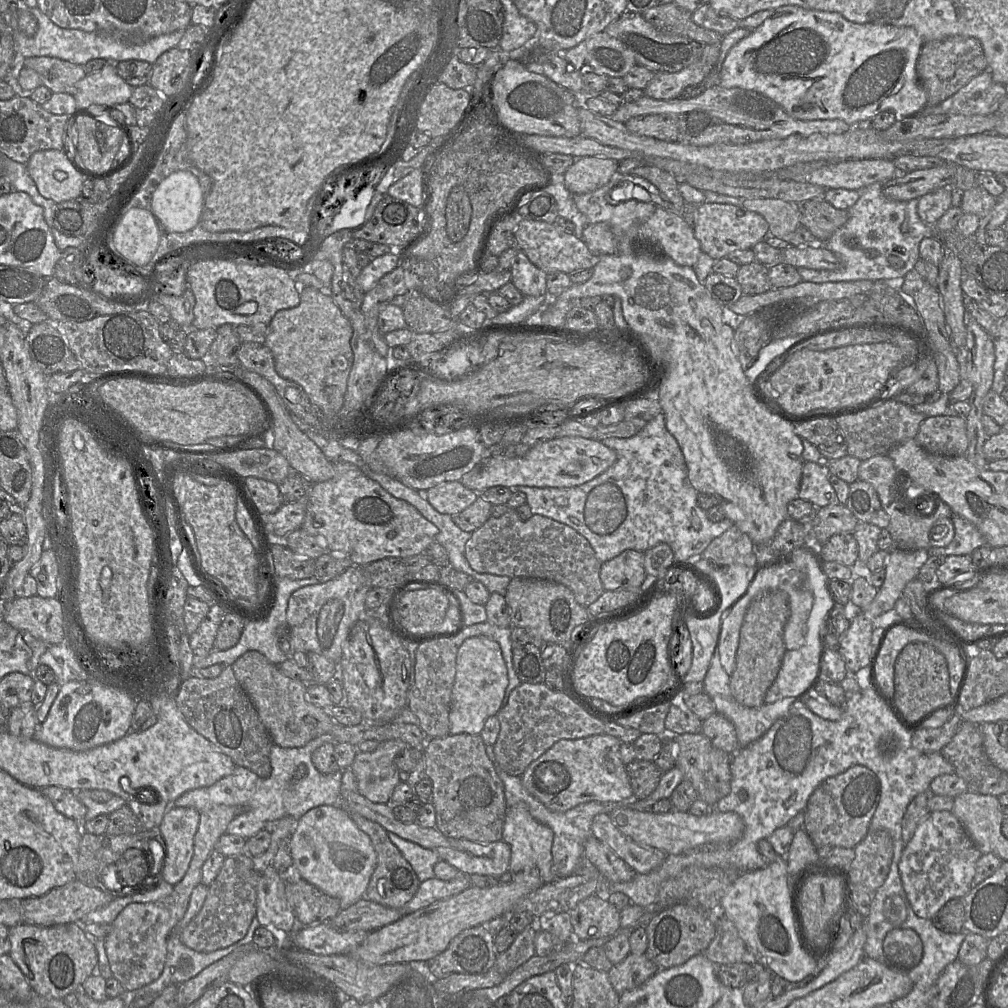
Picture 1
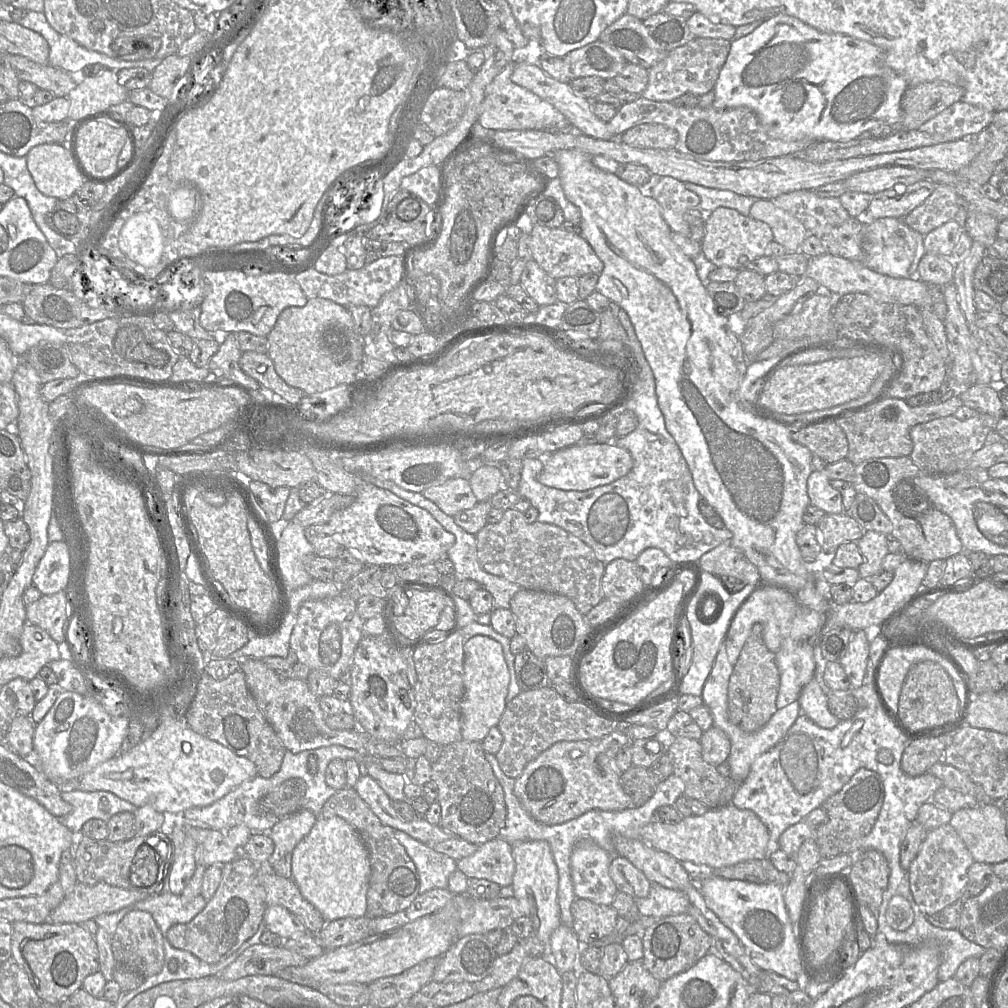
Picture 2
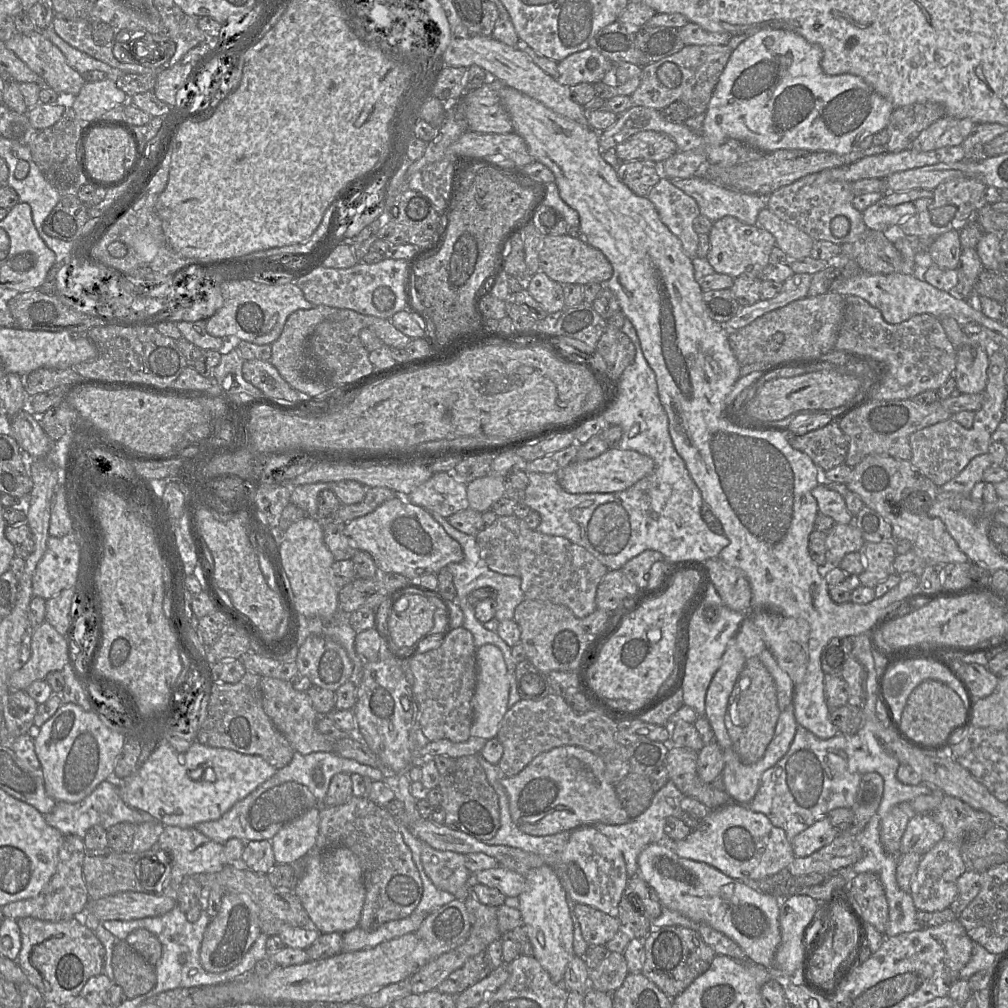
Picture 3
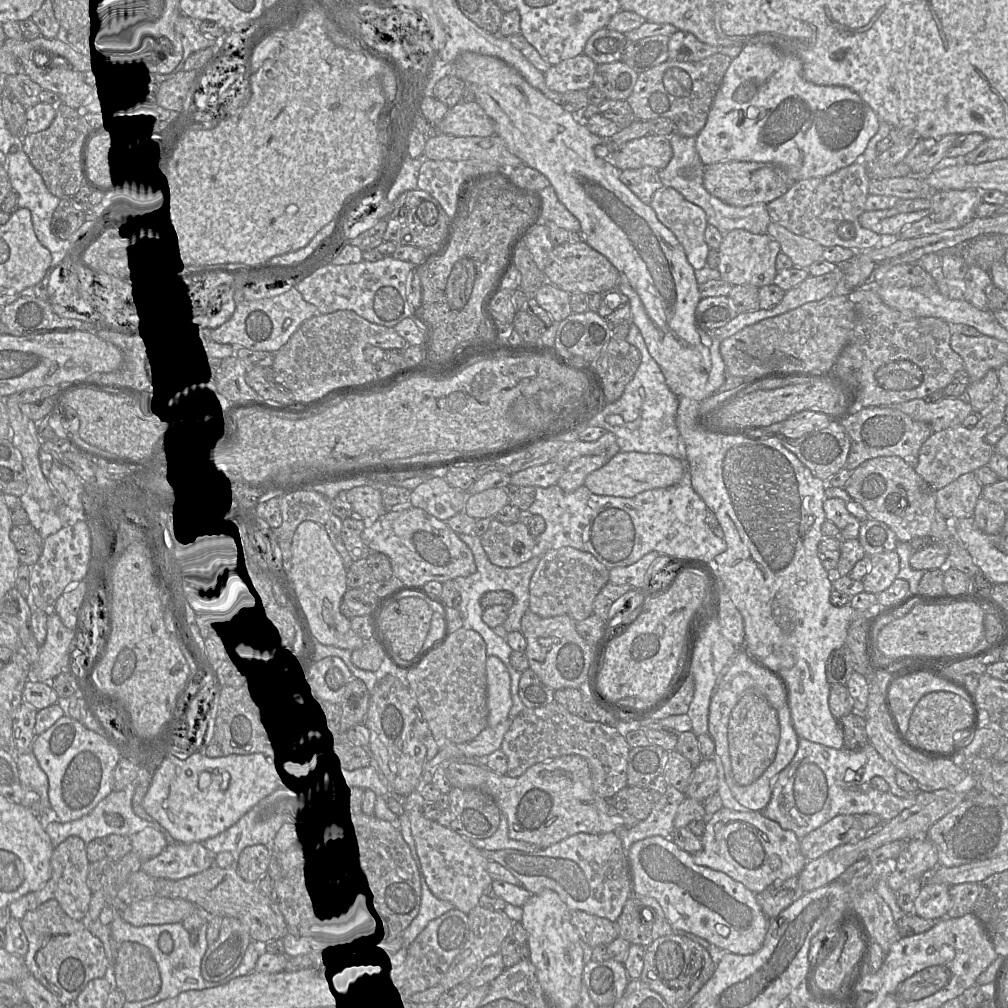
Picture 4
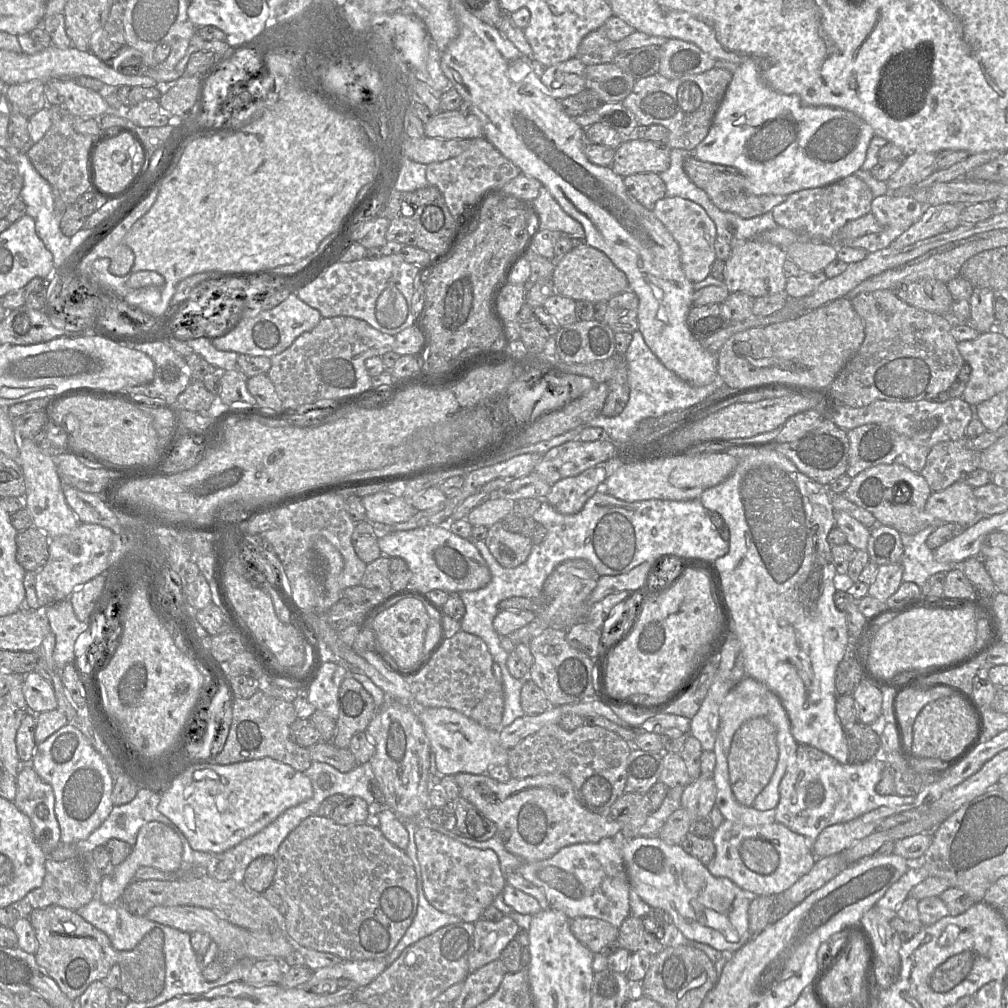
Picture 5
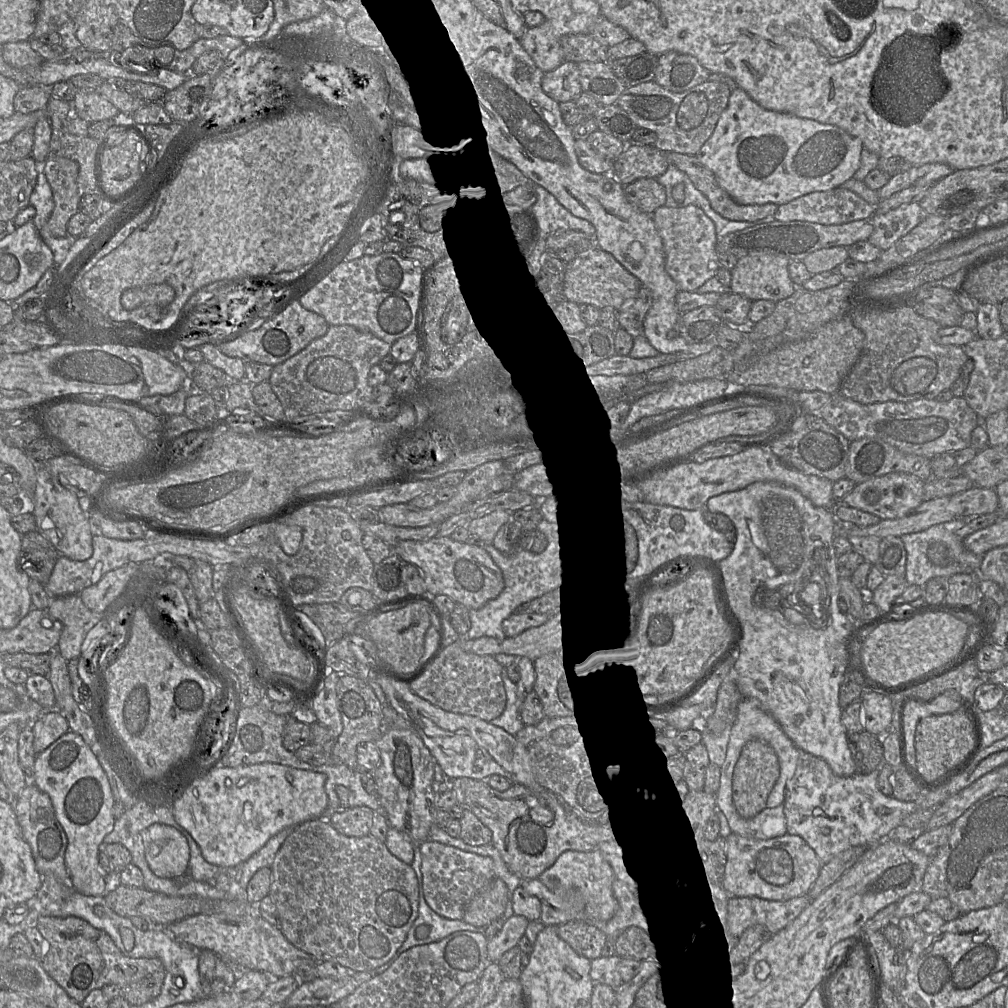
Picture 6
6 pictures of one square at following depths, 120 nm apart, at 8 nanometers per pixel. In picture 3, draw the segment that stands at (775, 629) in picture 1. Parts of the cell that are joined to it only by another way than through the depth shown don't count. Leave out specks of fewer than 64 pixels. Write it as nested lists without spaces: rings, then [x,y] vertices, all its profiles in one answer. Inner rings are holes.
[[[758,657],[747,659],[735,682],[725,714],[725,726],[733,749],[744,765],[762,759],[773,739],[780,712],[773,677]]]

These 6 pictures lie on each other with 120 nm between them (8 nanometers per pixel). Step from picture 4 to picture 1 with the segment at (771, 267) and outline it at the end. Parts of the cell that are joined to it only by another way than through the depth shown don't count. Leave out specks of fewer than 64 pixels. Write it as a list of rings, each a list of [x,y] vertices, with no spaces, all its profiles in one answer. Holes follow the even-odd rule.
[[[707,202],[697,206],[693,231],[702,251],[714,260],[725,258],[734,251],[751,250],[757,243],[766,240],[770,234],[769,225],[760,214],[732,204]]]

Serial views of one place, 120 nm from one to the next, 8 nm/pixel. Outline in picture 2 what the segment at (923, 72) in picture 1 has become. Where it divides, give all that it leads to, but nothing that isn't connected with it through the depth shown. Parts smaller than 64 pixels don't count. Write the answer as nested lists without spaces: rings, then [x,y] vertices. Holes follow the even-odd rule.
[[[932,81],[909,86],[902,96],[902,120],[895,129],[919,130],[931,118],[962,100],[964,88],[960,84]]]

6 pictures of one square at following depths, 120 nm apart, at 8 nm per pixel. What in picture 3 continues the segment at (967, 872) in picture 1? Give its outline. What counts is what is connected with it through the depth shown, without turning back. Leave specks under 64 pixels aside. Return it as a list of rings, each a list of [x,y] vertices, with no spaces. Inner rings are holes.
[[[942,839],[922,855],[917,872],[910,886],[910,894],[917,910],[942,911],[949,908],[957,897],[957,881],[966,871],[966,863],[958,845]]]

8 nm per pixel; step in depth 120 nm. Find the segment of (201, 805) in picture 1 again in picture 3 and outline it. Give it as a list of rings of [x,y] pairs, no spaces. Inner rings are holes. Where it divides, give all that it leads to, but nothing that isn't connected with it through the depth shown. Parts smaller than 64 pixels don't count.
[[[295,751],[287,766],[277,770],[271,778],[235,803],[219,819],[198,823],[195,828],[220,844],[224,844],[230,838],[238,838],[243,842],[270,841],[284,825],[306,811],[323,805],[330,781],[338,773],[356,773],[369,777],[372,781],[383,780],[383,773],[379,769],[353,759],[343,758],[334,752],[313,752],[302,755]]]

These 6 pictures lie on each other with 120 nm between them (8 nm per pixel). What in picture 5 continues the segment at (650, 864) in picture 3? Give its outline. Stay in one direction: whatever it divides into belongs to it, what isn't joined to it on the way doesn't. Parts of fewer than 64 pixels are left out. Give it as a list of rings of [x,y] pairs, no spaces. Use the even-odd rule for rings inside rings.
[[[638,836],[624,841],[622,855],[631,888],[646,904],[665,911],[689,941],[697,941],[720,952],[734,954],[752,938],[748,920],[751,901],[745,897],[744,890],[728,878],[713,876],[698,859],[687,854],[680,845],[668,845],[659,837]]]

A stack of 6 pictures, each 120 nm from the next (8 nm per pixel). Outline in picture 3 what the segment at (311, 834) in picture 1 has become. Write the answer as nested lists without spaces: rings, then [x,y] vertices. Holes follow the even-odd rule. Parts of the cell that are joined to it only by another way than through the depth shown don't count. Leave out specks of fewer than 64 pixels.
[[[328,848],[317,855],[305,855],[307,865],[294,893],[320,933],[345,933],[358,926],[365,900],[363,870],[357,856],[348,848]]]

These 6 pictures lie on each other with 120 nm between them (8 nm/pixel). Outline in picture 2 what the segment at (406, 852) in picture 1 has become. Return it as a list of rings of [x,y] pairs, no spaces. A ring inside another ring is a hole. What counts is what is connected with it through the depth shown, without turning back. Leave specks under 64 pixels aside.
[[[395,829],[394,835],[415,864],[420,879],[419,894],[435,888],[448,887],[449,876],[458,869],[455,860],[424,845],[401,830]]]

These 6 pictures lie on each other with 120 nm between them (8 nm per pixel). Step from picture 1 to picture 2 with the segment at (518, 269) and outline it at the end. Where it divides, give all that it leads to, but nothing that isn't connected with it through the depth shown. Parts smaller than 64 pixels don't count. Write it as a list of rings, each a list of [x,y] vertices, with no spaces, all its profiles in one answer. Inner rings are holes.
[[[533,259],[525,265],[520,284],[539,307],[558,301],[556,279],[549,276]]]

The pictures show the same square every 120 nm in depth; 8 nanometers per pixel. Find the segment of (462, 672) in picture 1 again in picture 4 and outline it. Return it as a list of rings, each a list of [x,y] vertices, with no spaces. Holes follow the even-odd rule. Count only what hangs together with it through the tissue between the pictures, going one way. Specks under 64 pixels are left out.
[[[496,656],[487,657],[486,676],[488,727],[495,727],[509,718],[511,678],[504,663]]]

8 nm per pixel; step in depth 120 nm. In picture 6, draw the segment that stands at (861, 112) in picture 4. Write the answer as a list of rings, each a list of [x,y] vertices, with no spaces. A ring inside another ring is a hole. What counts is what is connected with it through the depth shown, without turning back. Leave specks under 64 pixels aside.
[[[736,87],[730,94],[728,105],[725,110],[722,112],[716,127],[710,136],[710,138],[703,144],[696,157],[699,161],[710,169],[719,185],[730,195],[730,197],[741,205],[751,205],[751,204],[766,204],[774,203],[776,205],[782,205],[788,203],[798,197],[803,195],[819,192],[819,191],[828,191],[834,188],[840,187],[848,179],[852,178],[855,172],[860,166],[861,152],[864,149],[861,140],[845,130],[832,125],[818,122],[816,120],[801,118],[795,115],[776,112],[772,110],[767,110],[755,102],[746,91],[740,87]]]

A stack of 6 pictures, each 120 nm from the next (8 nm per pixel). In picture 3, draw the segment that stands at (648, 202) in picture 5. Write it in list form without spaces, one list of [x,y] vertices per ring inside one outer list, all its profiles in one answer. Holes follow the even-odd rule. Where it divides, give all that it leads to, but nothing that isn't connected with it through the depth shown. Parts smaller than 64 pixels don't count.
[[[642,161],[621,162],[616,171],[619,180],[641,197],[647,197],[663,177],[657,165]]]

